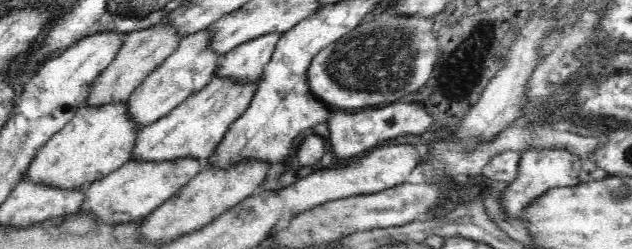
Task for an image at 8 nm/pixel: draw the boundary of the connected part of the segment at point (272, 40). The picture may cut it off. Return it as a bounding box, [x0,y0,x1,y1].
[214,31,282,84]

